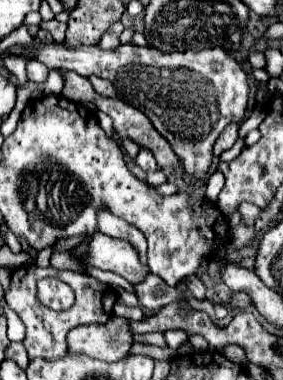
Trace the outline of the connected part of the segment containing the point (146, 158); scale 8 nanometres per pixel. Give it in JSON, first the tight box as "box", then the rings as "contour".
{"box":[137,151,157,171],"contour":[[[139,151],[137,155],[137,165],[143,169],[143,171],[155,171],[157,169],[157,163],[155,163],[155,157],[151,155],[151,151]]]}

